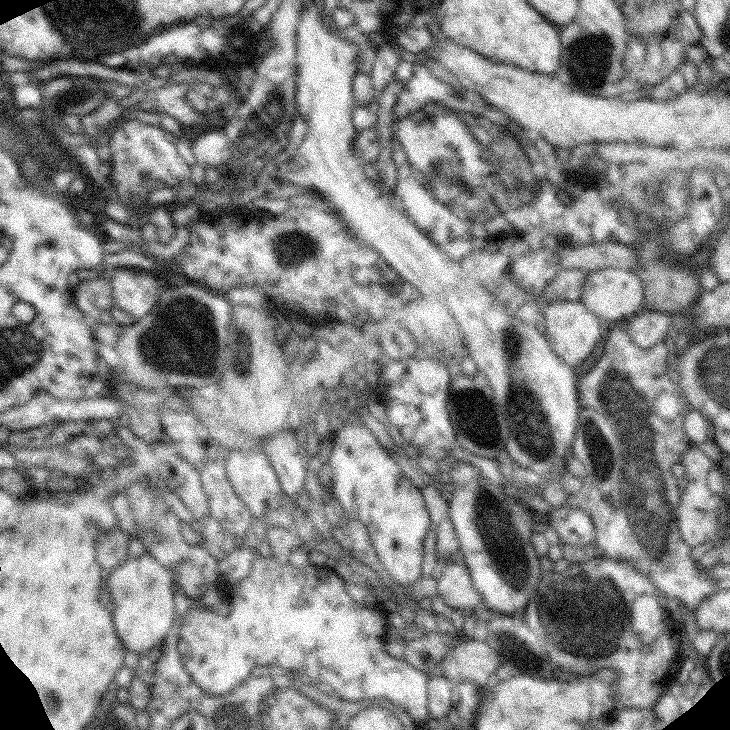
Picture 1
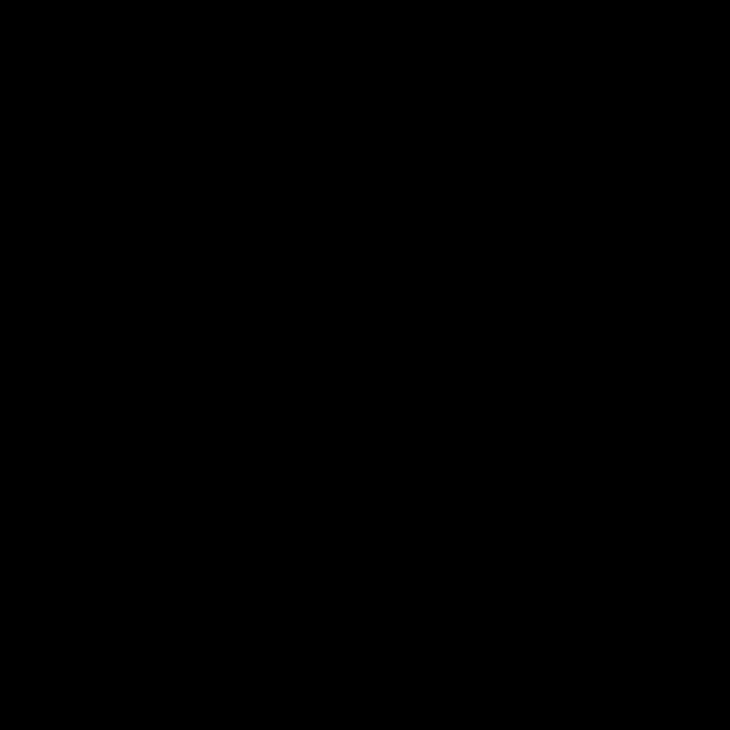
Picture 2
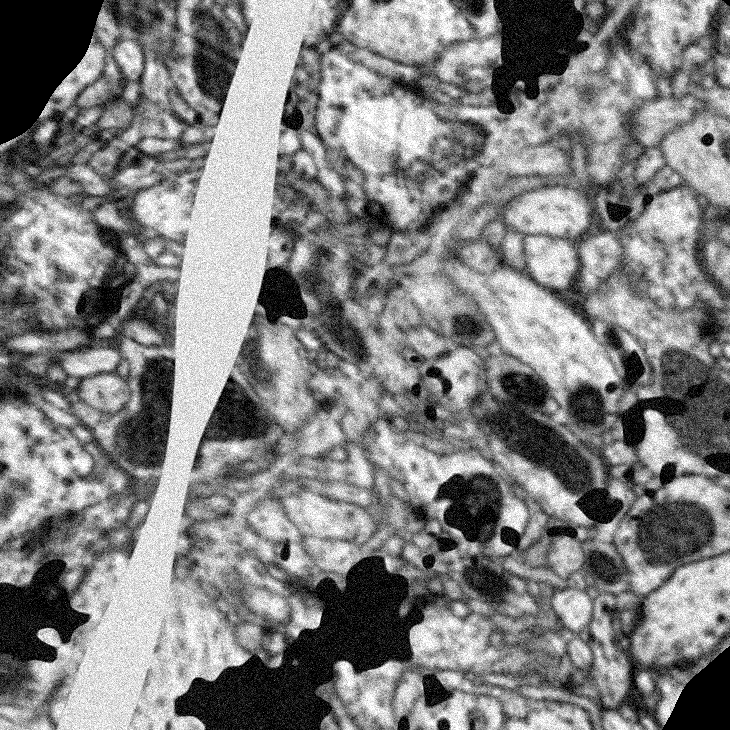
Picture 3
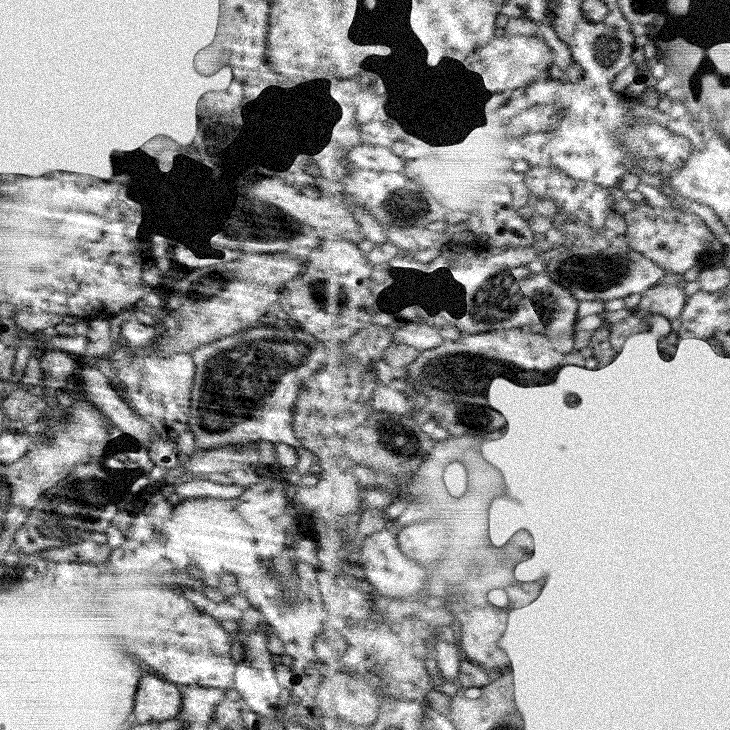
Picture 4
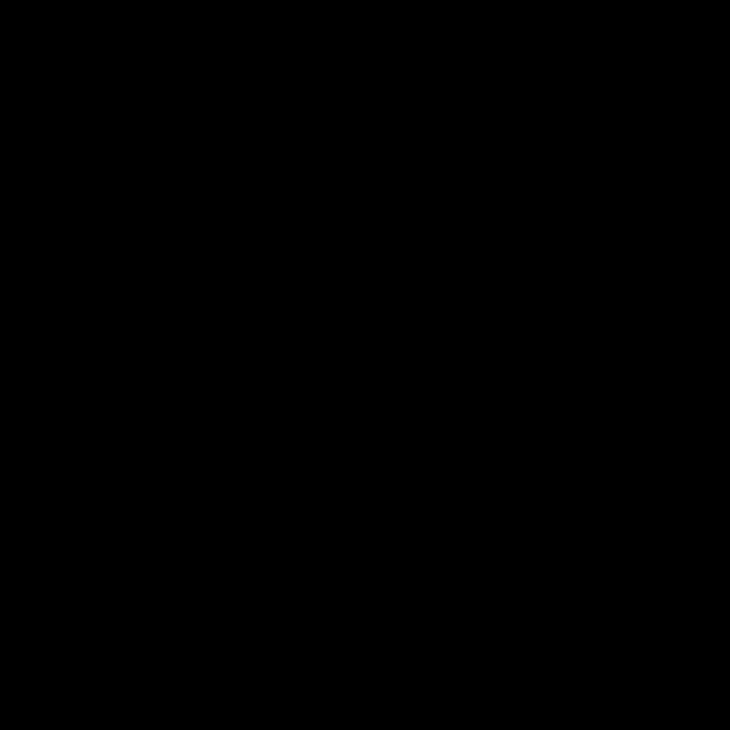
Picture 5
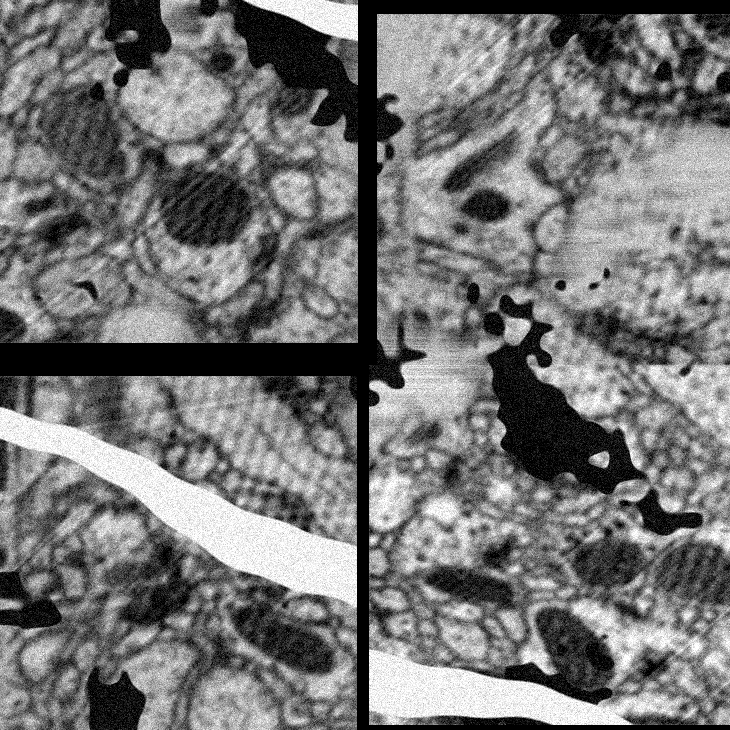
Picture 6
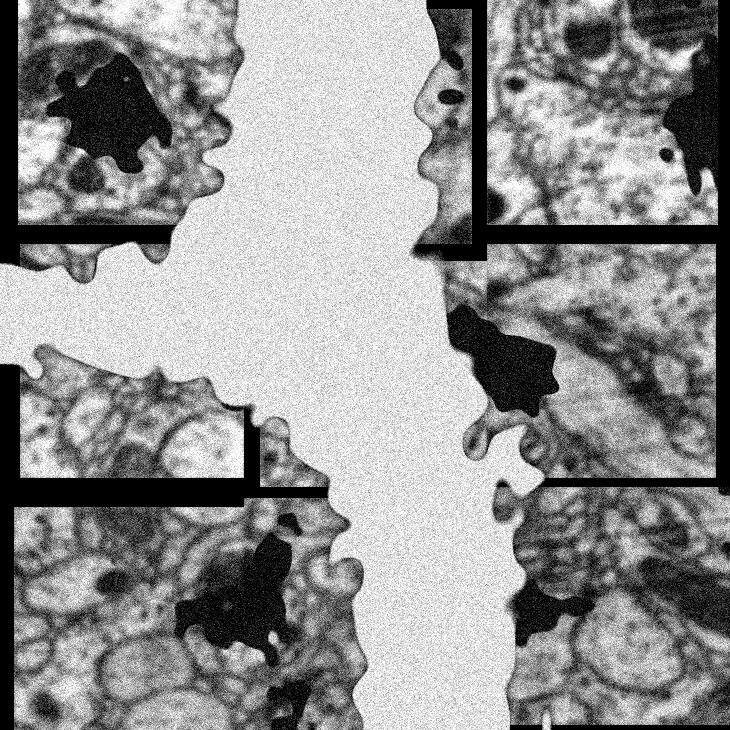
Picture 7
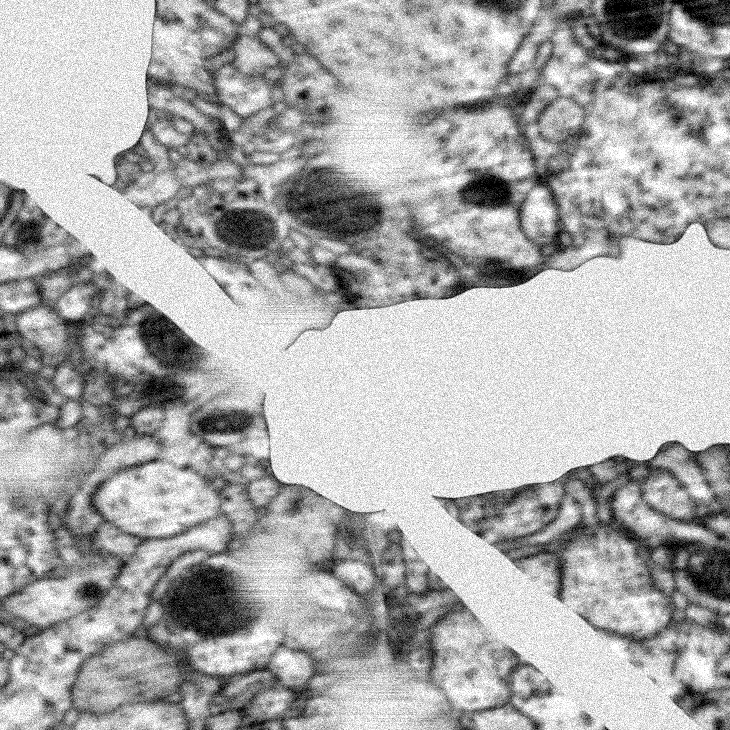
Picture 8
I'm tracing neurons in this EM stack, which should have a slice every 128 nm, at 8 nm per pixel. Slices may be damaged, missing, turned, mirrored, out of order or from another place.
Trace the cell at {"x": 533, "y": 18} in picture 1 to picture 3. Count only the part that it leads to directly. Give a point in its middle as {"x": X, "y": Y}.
{"x": 396, "y": 18}

